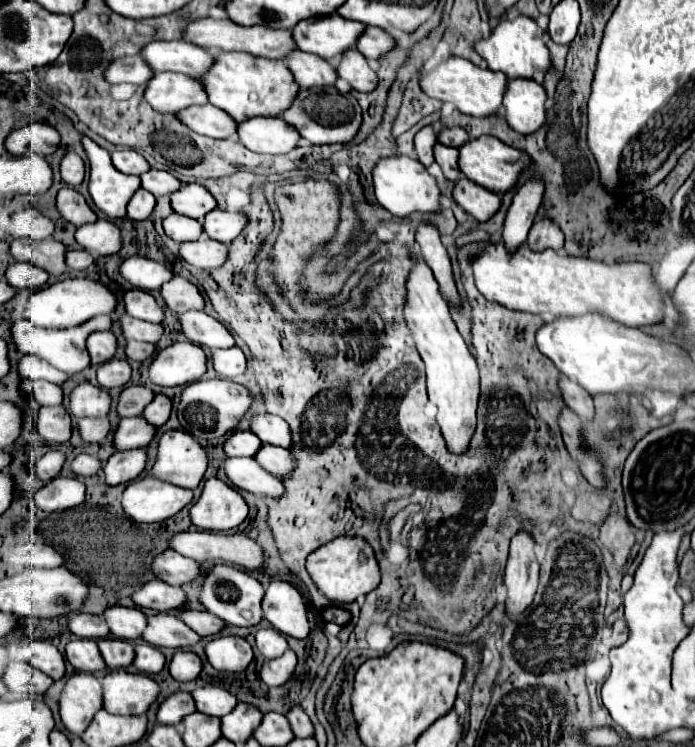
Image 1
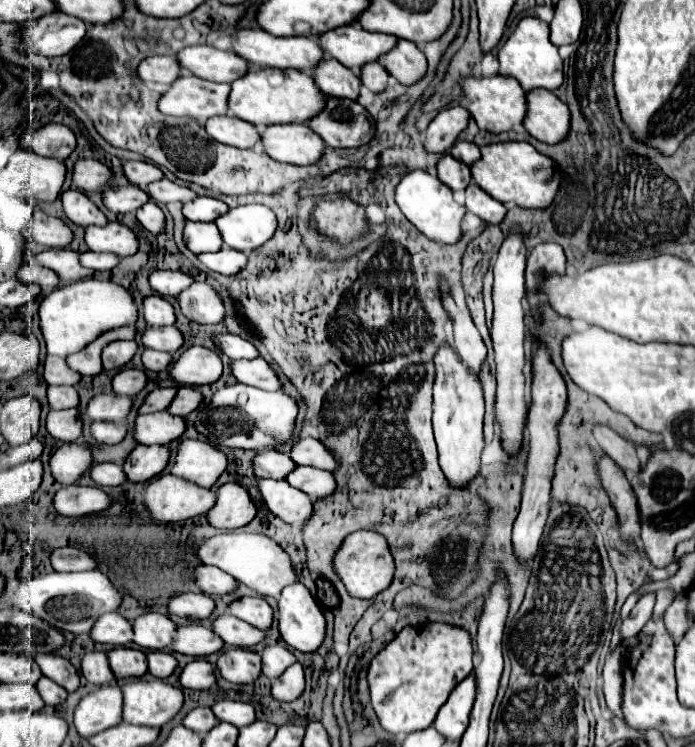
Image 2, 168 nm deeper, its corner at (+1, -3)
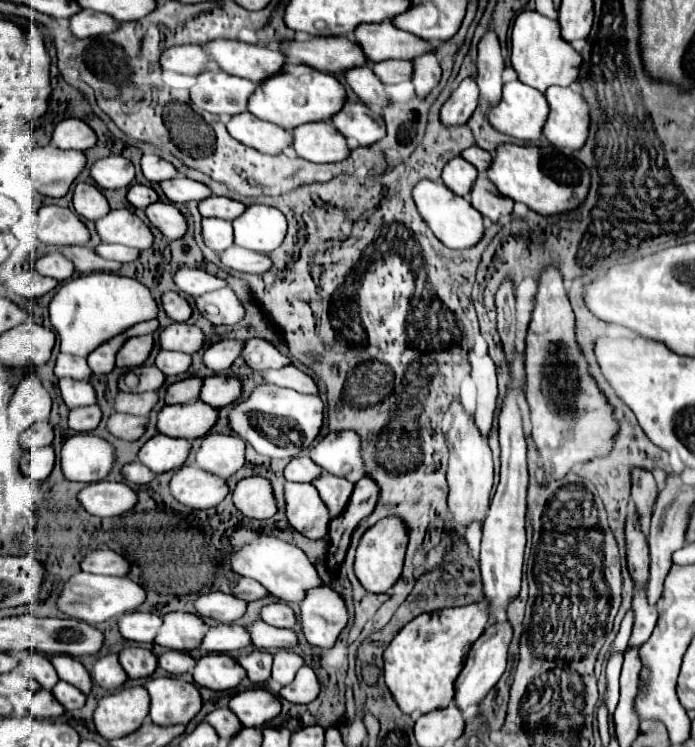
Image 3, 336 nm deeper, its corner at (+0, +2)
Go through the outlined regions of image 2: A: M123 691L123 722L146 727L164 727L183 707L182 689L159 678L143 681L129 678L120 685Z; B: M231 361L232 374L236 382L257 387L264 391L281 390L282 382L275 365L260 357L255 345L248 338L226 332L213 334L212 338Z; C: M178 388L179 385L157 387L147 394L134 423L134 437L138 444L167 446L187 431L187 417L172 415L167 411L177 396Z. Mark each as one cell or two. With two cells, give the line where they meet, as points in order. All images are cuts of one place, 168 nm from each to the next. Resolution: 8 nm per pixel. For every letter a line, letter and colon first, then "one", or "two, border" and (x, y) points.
A: one
B: two, border (259, 357), (245, 359), (232, 361)
C: two, border (166, 410), (152, 412), (138, 414)

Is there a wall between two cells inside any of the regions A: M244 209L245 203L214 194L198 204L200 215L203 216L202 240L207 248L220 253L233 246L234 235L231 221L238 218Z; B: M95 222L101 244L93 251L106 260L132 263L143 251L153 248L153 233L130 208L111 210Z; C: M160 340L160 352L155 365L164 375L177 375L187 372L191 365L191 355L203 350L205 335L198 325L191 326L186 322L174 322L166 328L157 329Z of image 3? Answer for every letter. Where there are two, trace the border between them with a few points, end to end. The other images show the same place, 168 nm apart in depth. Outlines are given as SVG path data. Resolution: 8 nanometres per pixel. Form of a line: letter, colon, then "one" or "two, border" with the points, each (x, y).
A: two, border (203, 218), (215, 217), (230, 221)
B: two, border (101, 243), (123, 244), (136, 247), (142, 251)
C: two, border (161, 350), (183, 351), (190, 355)

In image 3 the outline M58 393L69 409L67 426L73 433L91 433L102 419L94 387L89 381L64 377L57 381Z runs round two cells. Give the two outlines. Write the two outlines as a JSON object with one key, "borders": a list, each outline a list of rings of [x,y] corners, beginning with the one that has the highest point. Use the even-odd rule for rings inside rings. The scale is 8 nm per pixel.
{"borders":[[[[64,377],[57,381],[57,389],[68,409],[97,404],[94,387],[89,381]]],[[[93,404],[69,409],[67,426],[73,433],[91,433],[102,419],[102,411]]]]}

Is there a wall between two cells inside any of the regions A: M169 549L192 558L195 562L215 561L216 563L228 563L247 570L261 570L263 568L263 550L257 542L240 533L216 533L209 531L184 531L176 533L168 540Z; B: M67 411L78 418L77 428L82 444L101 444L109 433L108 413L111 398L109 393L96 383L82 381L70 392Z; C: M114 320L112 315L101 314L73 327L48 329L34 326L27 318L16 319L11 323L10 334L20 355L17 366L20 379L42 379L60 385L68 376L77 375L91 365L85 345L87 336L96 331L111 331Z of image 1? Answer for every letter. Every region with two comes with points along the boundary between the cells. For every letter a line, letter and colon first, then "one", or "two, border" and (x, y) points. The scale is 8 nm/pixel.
A: one
B: two, border (106, 417), (81, 416), (78, 419)
C: two, border (20, 356), (22, 354), (35, 354), (68, 375)

